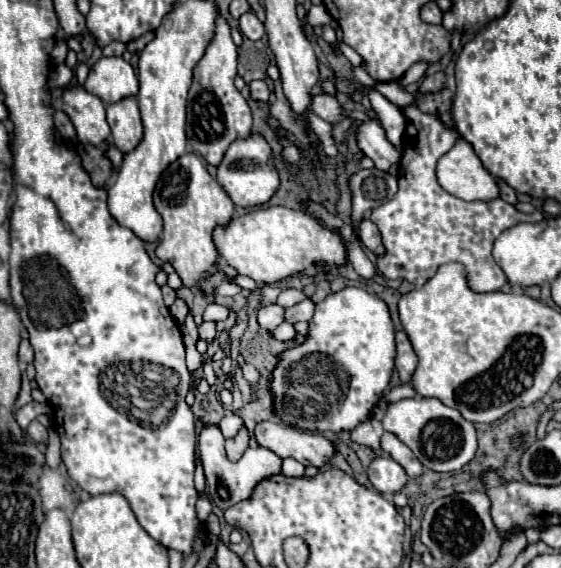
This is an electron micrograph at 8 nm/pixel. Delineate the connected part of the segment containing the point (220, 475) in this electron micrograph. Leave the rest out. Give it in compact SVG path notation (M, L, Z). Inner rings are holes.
M205 423L201 433L199 433L199 441L197 441L197 449L205 467L205 477L207 477L207 495L209 501L221 509L227 509L231 505L235 505L237 501L243 501L251 495L251 491L255 489L255 485L259 481L263 481L265 477L277 475L281 473L281 457L277 457L277 453L265 449L265 447L257 447L247 451L237 463L229 461L225 455L225 437L219 429L219 425L215 423Z

